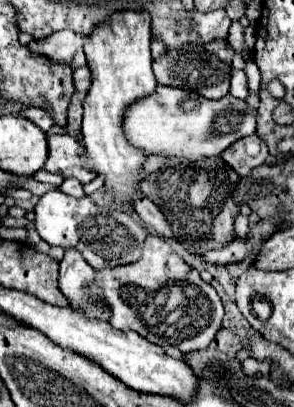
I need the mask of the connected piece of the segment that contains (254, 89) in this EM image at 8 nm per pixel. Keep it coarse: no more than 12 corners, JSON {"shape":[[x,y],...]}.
{"shape":[[254,59],[246,61],[250,93],[260,89],[260,71]]}

